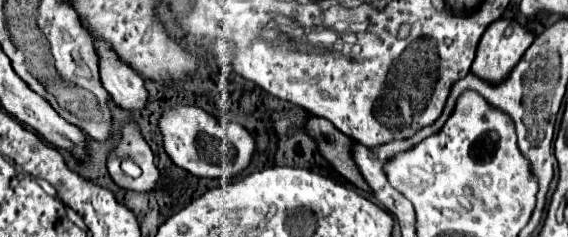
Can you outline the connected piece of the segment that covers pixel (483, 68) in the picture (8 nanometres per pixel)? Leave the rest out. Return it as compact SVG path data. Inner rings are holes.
M496 20L482 36L476 58L472 62L474 76L484 82L504 82L512 68L520 62L522 54L532 44L534 36L512 20Z

